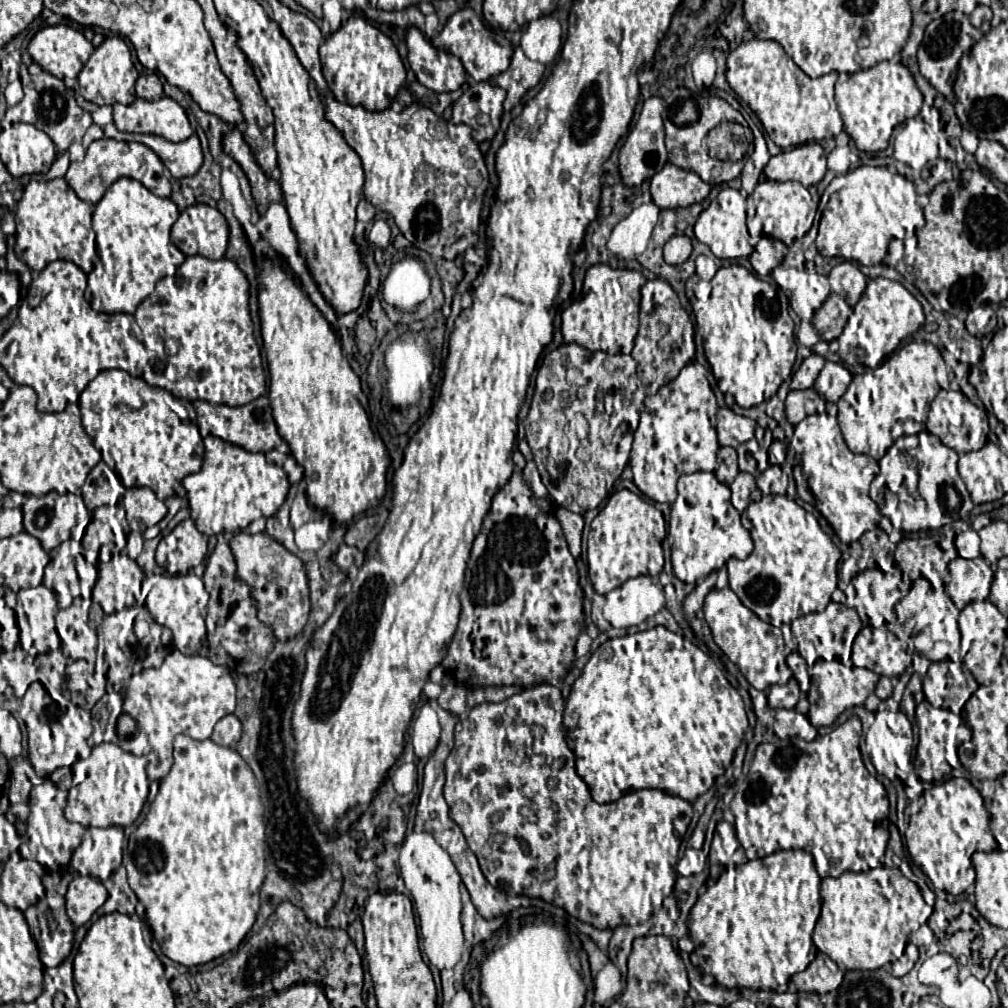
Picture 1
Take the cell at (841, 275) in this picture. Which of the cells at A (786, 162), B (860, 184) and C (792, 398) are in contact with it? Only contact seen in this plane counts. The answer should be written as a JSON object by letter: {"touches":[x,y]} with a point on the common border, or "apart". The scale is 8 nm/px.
{"A":"apart","B":{"touches":[853,262]},"C":"apart"}

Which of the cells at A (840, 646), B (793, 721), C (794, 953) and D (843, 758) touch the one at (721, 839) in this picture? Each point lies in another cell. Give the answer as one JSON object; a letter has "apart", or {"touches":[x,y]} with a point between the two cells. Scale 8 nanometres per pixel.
{"A":"apart","B":"apart","C":{"touches":[734,864]},"D":{"touches":[739,841]}}

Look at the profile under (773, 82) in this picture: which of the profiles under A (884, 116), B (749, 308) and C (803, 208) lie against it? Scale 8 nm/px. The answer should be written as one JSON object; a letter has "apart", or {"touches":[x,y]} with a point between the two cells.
{"A":{"touches":[836,103]},"B":"apart","C":"apart"}

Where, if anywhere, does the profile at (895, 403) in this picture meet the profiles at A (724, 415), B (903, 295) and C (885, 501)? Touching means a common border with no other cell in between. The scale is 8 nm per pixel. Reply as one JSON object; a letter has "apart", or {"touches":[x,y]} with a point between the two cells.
{"A":"apart","B":{"touches":[885,358]},"C":{"touches":[885,451]}}

